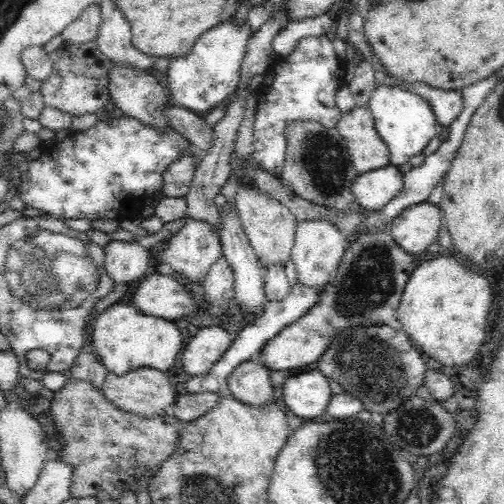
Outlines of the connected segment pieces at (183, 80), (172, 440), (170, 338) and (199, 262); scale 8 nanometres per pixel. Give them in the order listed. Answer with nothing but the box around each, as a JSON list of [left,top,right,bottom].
[[166,21,249,116],[49,379,183,500],[90,301,182,377],[154,218,223,285]]

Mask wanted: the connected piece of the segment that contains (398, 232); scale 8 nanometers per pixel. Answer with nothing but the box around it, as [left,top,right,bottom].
[390,199,443,255]

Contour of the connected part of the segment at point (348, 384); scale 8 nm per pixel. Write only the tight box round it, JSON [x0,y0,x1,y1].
[317,325,427,415]

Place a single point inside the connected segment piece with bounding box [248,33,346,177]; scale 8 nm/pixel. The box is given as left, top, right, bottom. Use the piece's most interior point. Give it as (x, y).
(301, 86)

